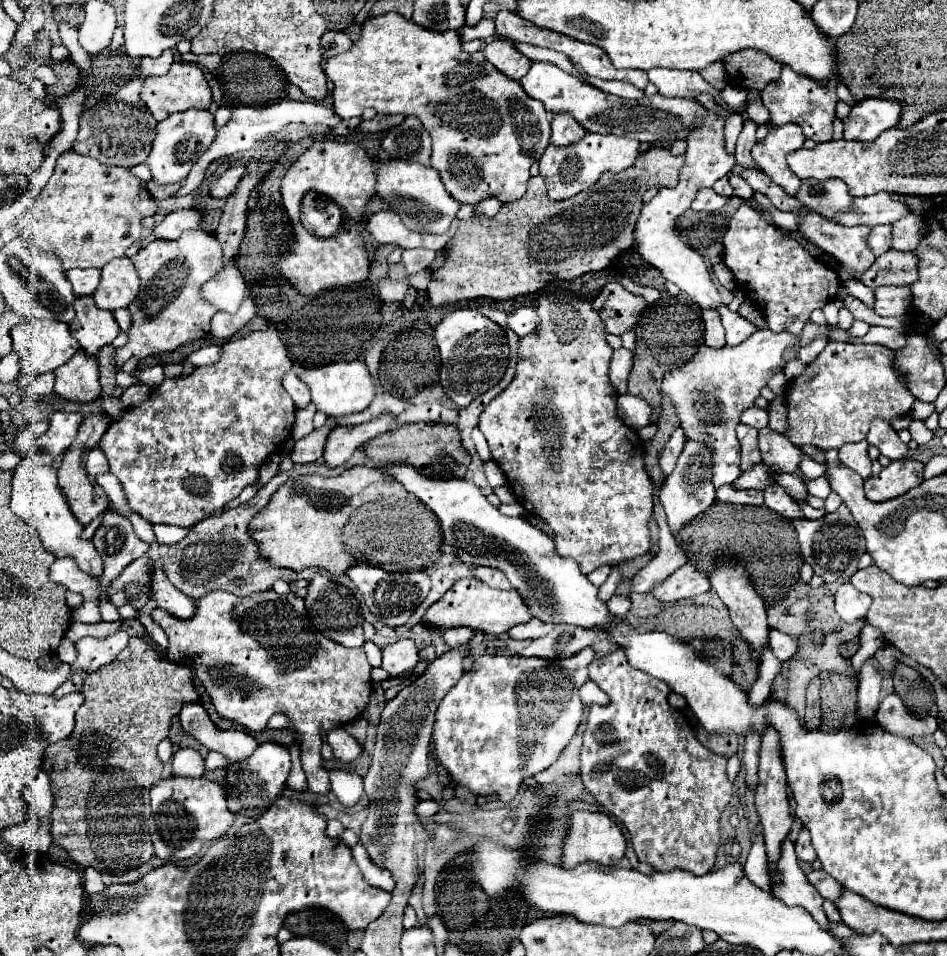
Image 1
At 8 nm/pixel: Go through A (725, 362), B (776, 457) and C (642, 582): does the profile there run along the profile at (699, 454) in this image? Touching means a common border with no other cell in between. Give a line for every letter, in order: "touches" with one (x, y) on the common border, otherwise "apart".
A: touches (710, 459)
B: apart
C: touches (665, 518)

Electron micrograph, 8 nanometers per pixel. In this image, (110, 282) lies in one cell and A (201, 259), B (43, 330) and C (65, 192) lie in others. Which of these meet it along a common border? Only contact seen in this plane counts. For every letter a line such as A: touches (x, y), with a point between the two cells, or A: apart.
A: touches (139, 281)
B: apart
C: touches (111, 260)

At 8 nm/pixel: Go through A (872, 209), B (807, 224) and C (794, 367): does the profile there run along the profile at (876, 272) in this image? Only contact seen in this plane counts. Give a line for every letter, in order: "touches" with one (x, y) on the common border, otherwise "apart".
A: apart
B: touches (867, 268)
C: apart

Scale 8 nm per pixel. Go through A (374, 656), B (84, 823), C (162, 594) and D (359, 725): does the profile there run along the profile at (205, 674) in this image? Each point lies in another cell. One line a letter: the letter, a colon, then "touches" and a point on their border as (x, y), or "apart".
A: touches (366, 657)
B: touches (181, 662)
C: touches (175, 616)
D: touches (352, 720)

